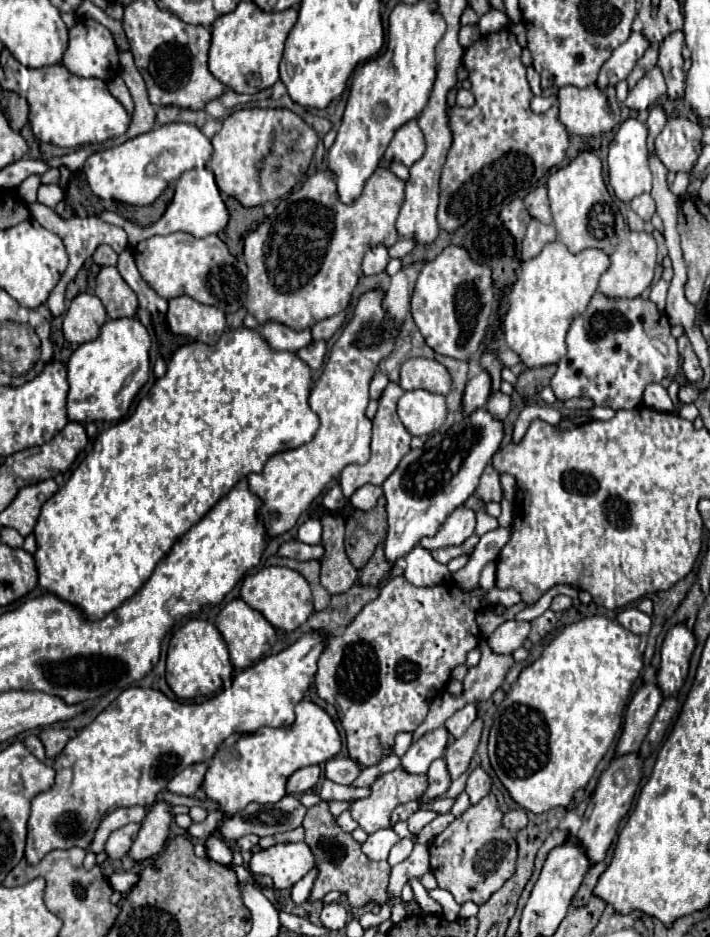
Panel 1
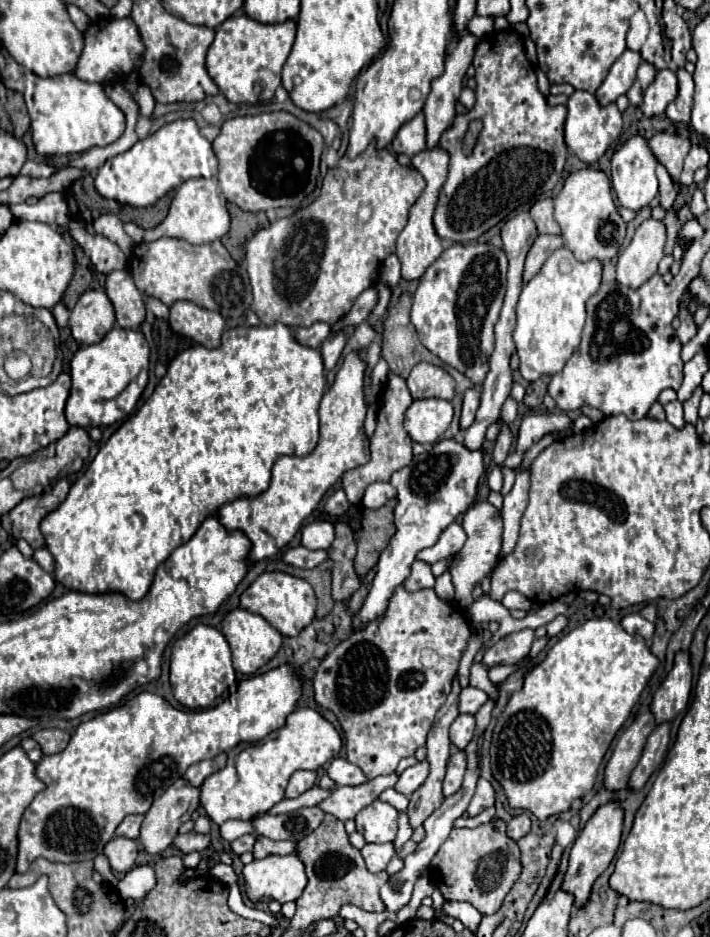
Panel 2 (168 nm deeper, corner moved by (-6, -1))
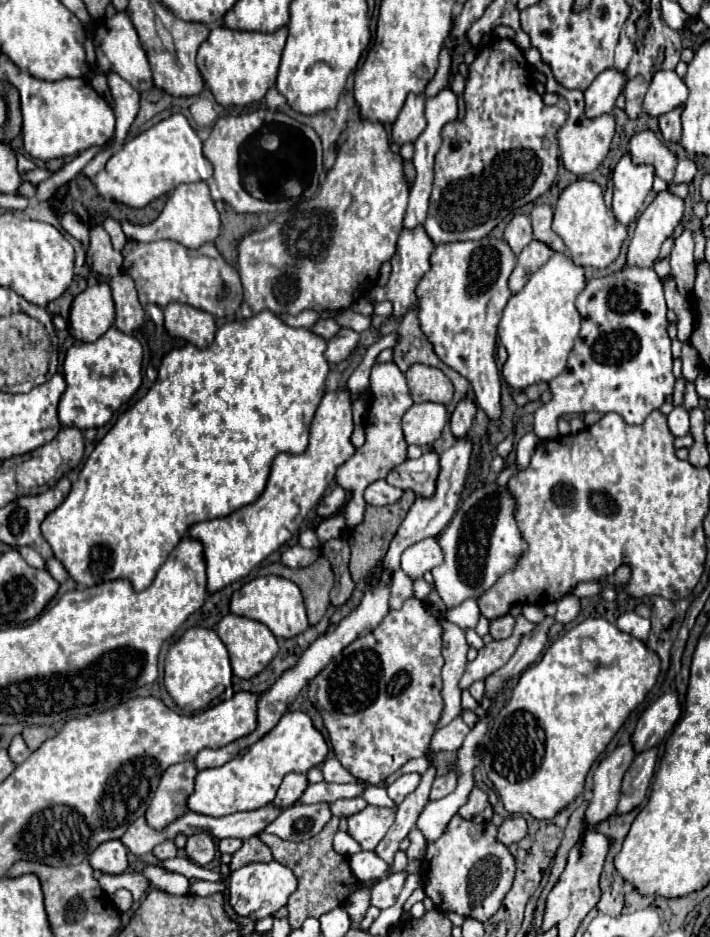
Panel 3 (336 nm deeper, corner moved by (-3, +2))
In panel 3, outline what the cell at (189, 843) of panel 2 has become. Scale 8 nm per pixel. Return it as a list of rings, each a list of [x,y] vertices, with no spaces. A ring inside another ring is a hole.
[[[162,842],[162,844],[158,844],[154,850],[152,850],[152,854],[158,858],[158,860],[168,860],[168,858],[174,858],[176,856],[176,846],[174,846],[174,842]]]

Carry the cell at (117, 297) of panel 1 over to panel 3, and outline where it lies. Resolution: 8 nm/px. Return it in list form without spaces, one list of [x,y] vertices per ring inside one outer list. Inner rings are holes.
[[[118,274],[110,280],[114,304],[116,304],[116,322],[114,326],[124,334],[131,334],[144,323],[144,310],[138,302],[134,280],[128,274]]]

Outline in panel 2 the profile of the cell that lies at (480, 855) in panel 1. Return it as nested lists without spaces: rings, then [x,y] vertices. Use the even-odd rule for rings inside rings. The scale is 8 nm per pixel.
[[[491,819],[475,829],[453,829],[431,861],[429,877],[447,901],[467,901],[479,913],[493,915],[513,883],[519,879],[521,861],[519,847],[505,833],[503,819]]]

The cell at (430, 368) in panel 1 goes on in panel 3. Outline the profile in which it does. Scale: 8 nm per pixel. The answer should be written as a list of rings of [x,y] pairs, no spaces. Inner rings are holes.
[[[414,364],[406,372],[412,400],[418,402],[440,402],[448,404],[452,400],[452,382],[438,370],[426,364]]]

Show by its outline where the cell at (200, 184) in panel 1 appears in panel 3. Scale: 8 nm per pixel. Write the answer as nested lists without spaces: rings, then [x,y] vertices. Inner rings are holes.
[[[194,182],[194,184],[180,184],[172,196],[168,198],[162,214],[150,222],[150,224],[130,224],[124,222],[122,230],[128,240],[136,242],[154,242],[154,240],[174,240],[180,242],[186,248],[200,248],[206,242],[214,242],[218,232],[220,232],[220,216],[218,210],[210,198],[210,190],[206,182]]]

